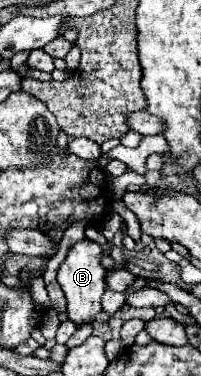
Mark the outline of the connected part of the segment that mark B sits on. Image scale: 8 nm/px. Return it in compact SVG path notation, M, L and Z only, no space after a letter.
M83 239L69 247L67 257L57 271L57 283L61 285L67 297L67 315L73 323L77 325L89 323L101 311L101 295L105 293L105 287L107 287L105 275L107 275L107 269L101 265L101 245L99 243Z

